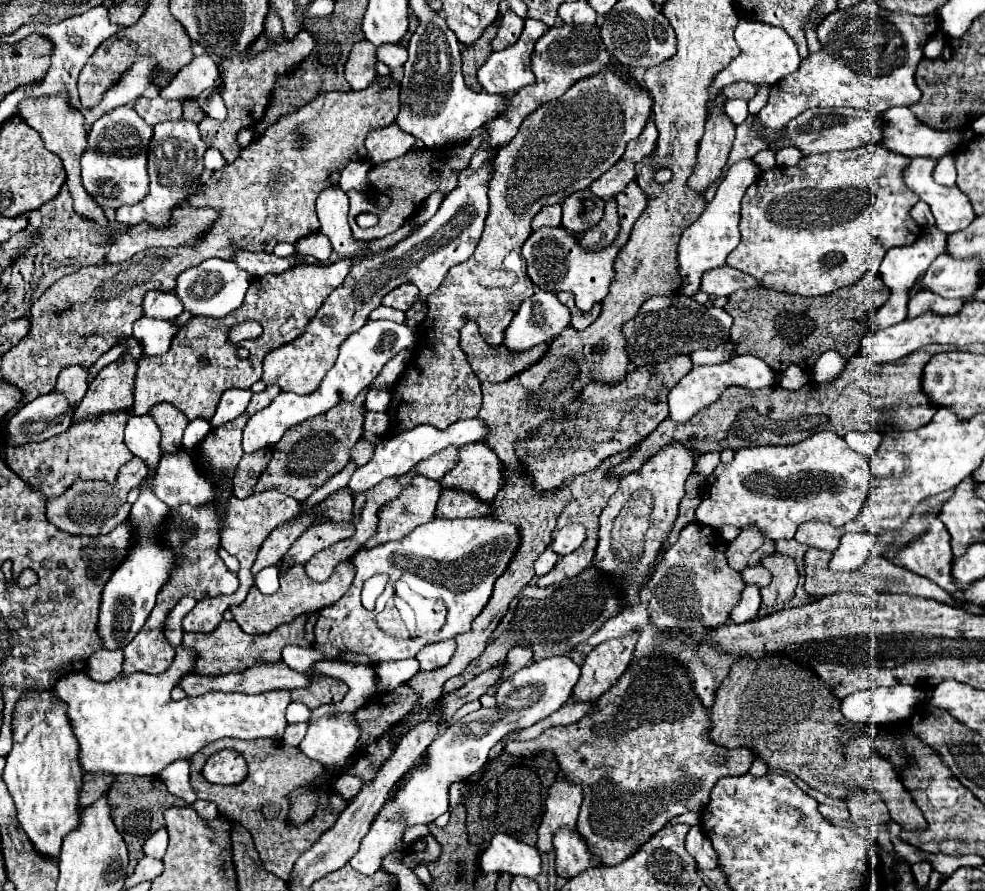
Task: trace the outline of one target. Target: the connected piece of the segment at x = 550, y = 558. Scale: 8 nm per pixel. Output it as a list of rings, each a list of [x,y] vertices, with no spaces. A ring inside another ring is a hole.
[[[548,547],[548,549],[536,559],[536,563],[534,563],[536,575],[538,575],[538,577],[540,577],[540,575],[546,575],[546,573],[556,565],[556,561],[558,561],[558,555]]]

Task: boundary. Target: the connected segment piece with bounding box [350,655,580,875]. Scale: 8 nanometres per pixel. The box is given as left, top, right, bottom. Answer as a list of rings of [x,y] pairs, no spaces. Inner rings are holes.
[[[566,655],[530,663],[498,687],[496,708],[481,707],[474,713],[468,713],[460,721],[448,725],[444,733],[438,733],[436,739],[428,745],[424,761],[420,761],[406,779],[400,779],[396,783],[390,799],[384,801],[382,809],[374,817],[368,835],[360,841],[360,849],[350,859],[350,865],[364,875],[372,875],[376,873],[376,869],[380,869],[386,853],[404,851],[404,833],[408,827],[428,825],[438,815],[448,811],[446,791],[452,783],[464,781],[472,773],[476,773],[488,761],[488,751],[514,727],[526,729],[558,711],[570,699],[572,687],[578,683],[578,679],[580,667]]]

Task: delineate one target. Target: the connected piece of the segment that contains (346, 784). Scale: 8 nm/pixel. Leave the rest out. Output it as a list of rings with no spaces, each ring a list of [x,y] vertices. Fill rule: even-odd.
[[[340,775],[336,781],[334,781],[334,789],[346,799],[346,801],[352,801],[360,789],[362,789],[362,779],[360,777],[352,777],[352,775]]]

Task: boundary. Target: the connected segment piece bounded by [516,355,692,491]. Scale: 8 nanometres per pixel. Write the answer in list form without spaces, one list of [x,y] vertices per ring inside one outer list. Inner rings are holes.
[[[678,355],[660,365],[640,367],[616,385],[590,383],[568,407],[568,417],[562,423],[548,421],[536,435],[516,445],[522,469],[534,475],[538,491],[556,489],[576,475],[596,469],[606,457],[638,445],[668,417],[666,395],[690,369],[690,357]]]

